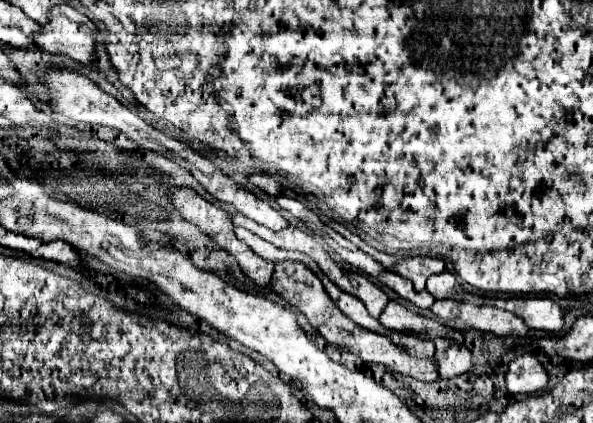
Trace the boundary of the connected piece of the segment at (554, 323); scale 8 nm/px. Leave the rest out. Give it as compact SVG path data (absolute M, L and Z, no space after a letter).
M506 298L500 300L500 308L514 312L518 318L524 320L528 328L558 332L564 326L564 312L562 308L550 298Z

